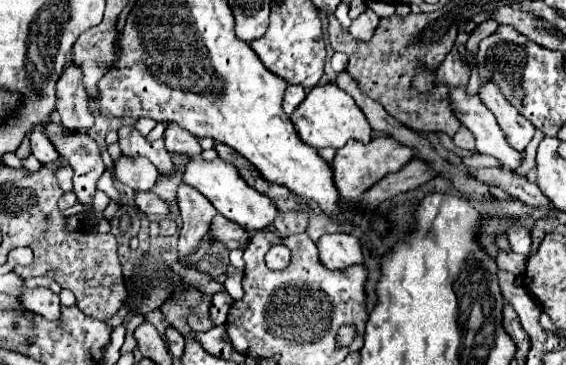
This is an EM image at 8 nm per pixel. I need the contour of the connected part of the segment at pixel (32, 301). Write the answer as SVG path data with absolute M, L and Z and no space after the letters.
M22 287L18 299L22 301L22 305L46 319L56 319L60 317L60 299L54 291L46 289L46 287L34 287L34 289L28 289L28 287Z

